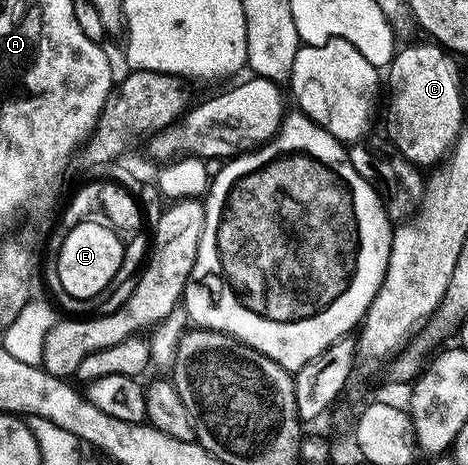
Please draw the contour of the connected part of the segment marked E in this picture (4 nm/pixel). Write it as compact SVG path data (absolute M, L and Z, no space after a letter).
M80 223L75 229L65 231L61 252L57 255L57 279L73 299L93 299L113 283L125 259L122 236L116 235L103 223Z

